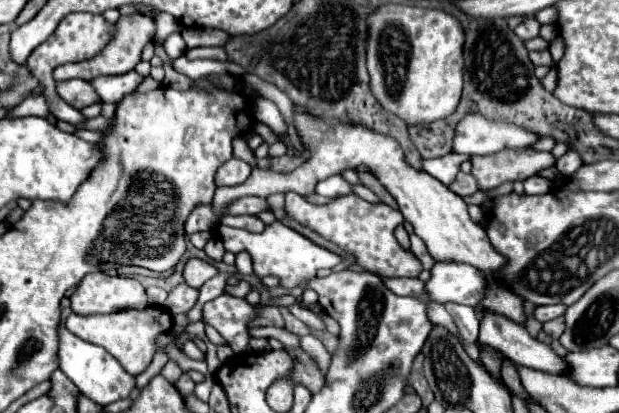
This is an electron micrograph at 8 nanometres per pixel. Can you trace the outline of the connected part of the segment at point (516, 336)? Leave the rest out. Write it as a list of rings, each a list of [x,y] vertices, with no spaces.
[[[482,310],[482,322],[480,322],[480,338],[484,344],[492,346],[494,350],[498,350],[500,354],[504,354],[506,358],[514,360],[520,366],[528,366],[528,368],[536,368],[536,370],[544,370],[550,374],[564,374],[566,372],[566,362],[562,362],[560,356],[556,356],[546,344],[538,342],[536,338],[532,338],[524,326],[520,326],[518,322],[502,316],[502,314],[494,314],[488,310]]]

